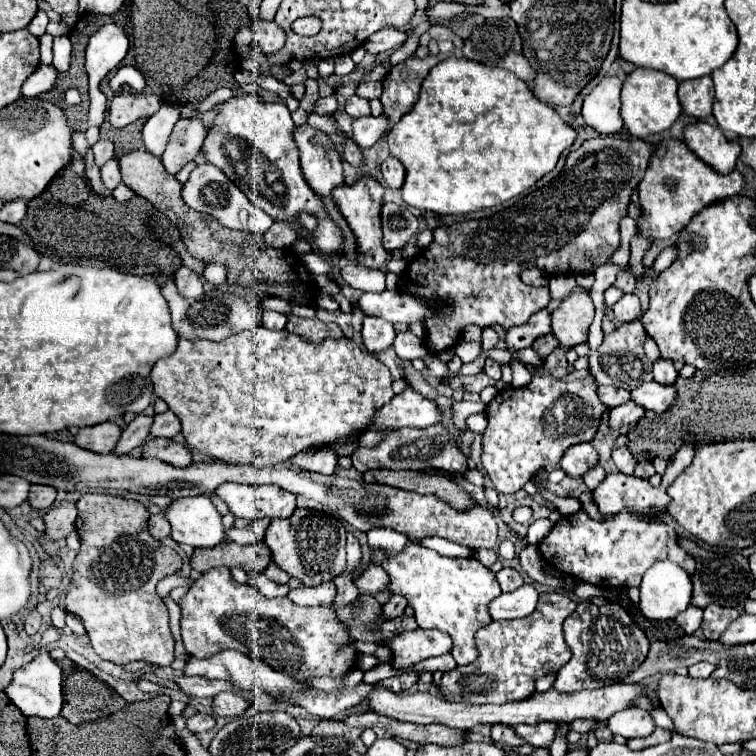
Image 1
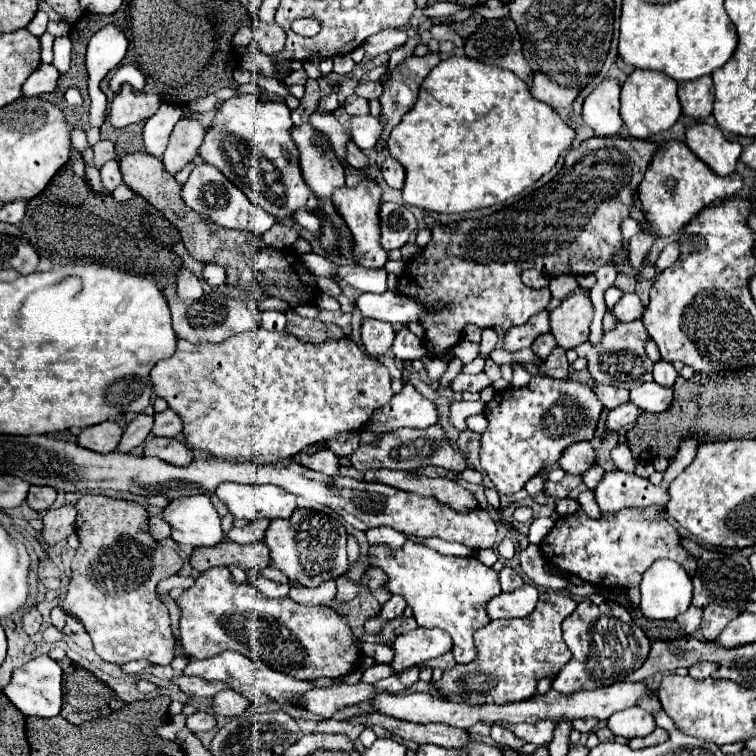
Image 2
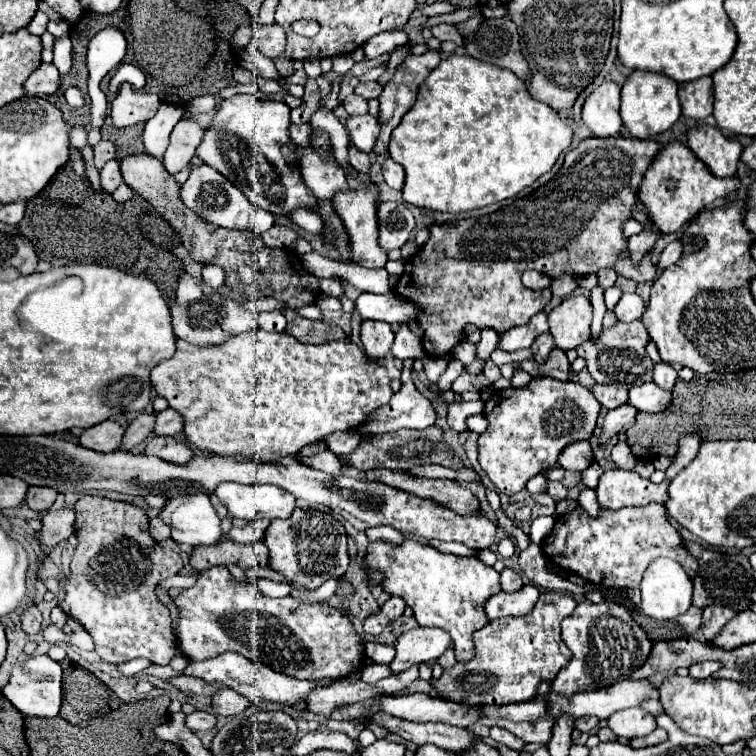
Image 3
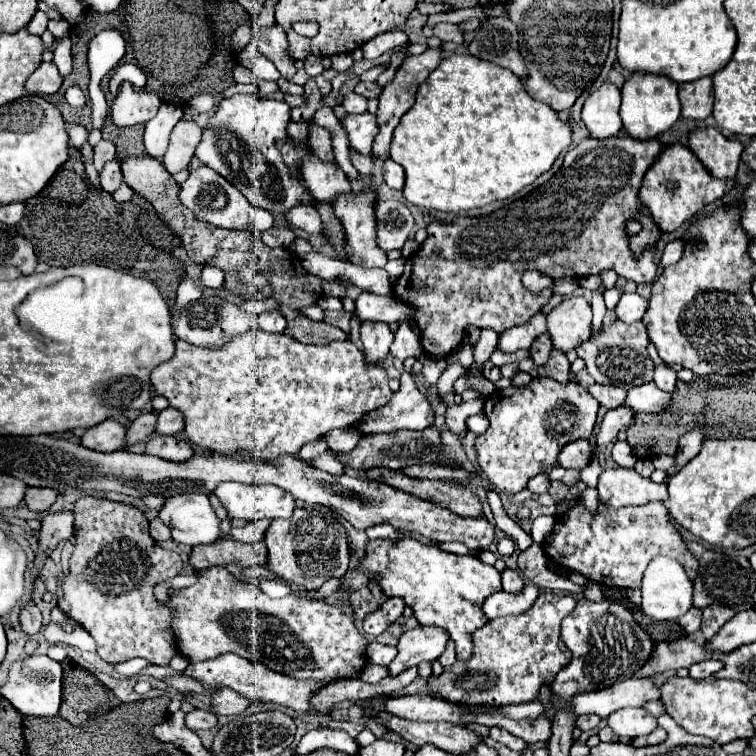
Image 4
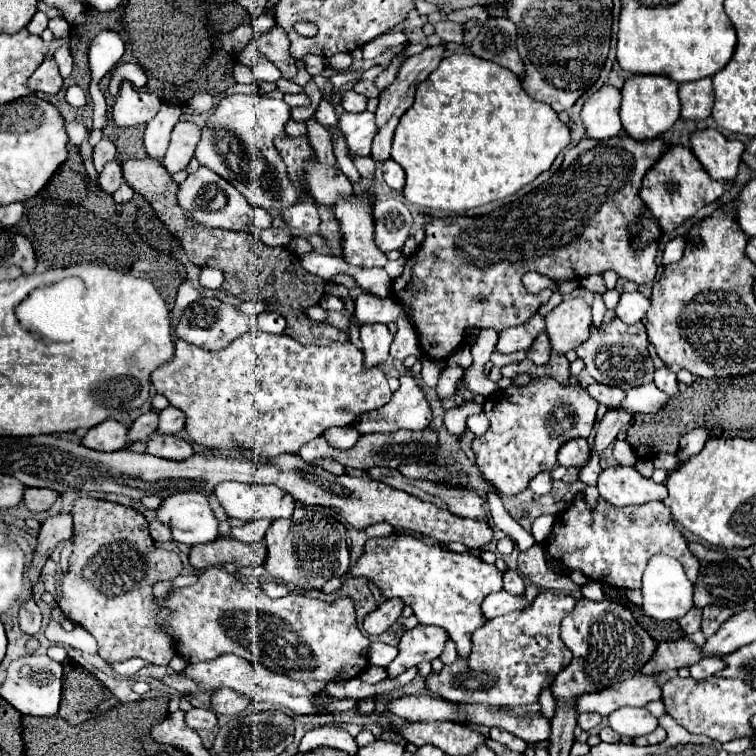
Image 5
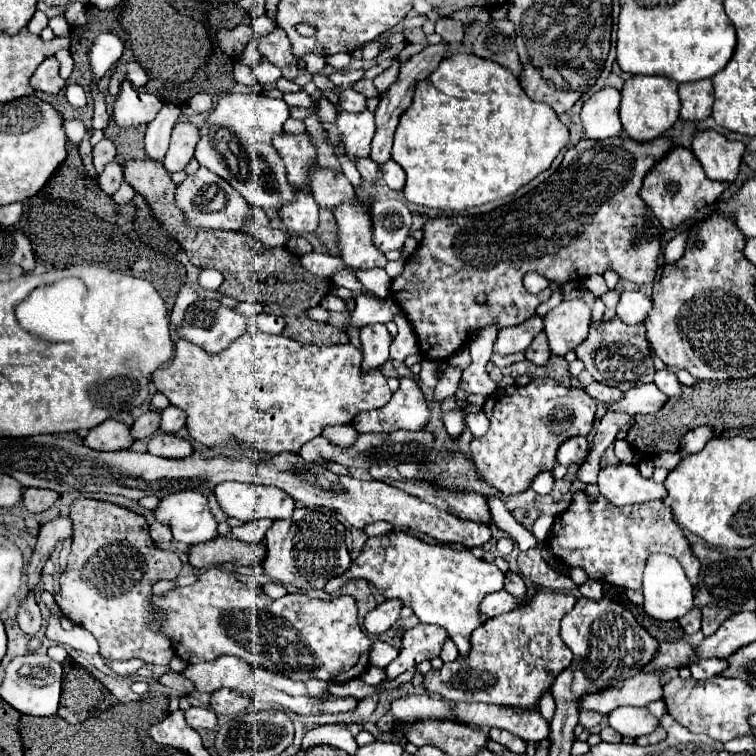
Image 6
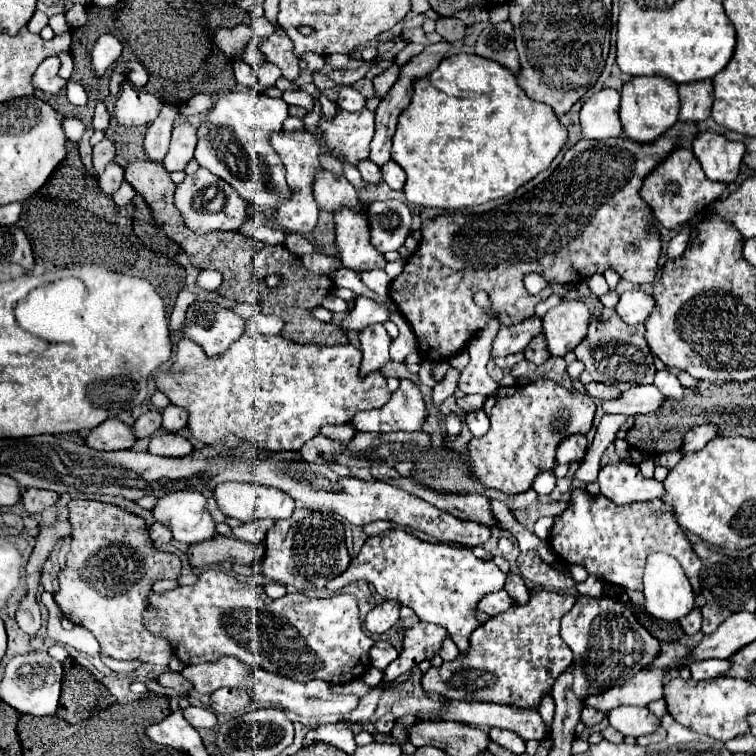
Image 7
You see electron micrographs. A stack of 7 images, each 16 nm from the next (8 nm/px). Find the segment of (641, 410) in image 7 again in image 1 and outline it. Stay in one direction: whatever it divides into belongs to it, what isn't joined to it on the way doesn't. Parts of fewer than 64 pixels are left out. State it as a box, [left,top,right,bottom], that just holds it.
[632,380,676,412]

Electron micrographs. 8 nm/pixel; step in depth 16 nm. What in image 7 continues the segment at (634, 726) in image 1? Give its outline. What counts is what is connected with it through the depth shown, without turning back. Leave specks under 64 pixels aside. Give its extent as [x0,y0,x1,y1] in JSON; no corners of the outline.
[608,706,660,738]

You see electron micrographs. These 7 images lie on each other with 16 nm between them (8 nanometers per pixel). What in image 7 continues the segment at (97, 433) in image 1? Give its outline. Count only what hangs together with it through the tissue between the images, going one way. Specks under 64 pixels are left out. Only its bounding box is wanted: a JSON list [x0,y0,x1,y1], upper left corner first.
[86,420,136,450]

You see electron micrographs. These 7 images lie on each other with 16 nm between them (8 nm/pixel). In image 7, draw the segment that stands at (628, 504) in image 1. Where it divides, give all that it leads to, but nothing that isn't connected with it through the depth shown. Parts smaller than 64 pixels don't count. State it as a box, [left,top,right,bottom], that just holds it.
[598,464,664,504]

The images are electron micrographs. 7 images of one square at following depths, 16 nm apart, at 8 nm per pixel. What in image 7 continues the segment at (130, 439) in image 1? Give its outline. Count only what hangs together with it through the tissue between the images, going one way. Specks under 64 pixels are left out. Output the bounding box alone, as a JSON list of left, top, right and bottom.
[134,412,162,440]

